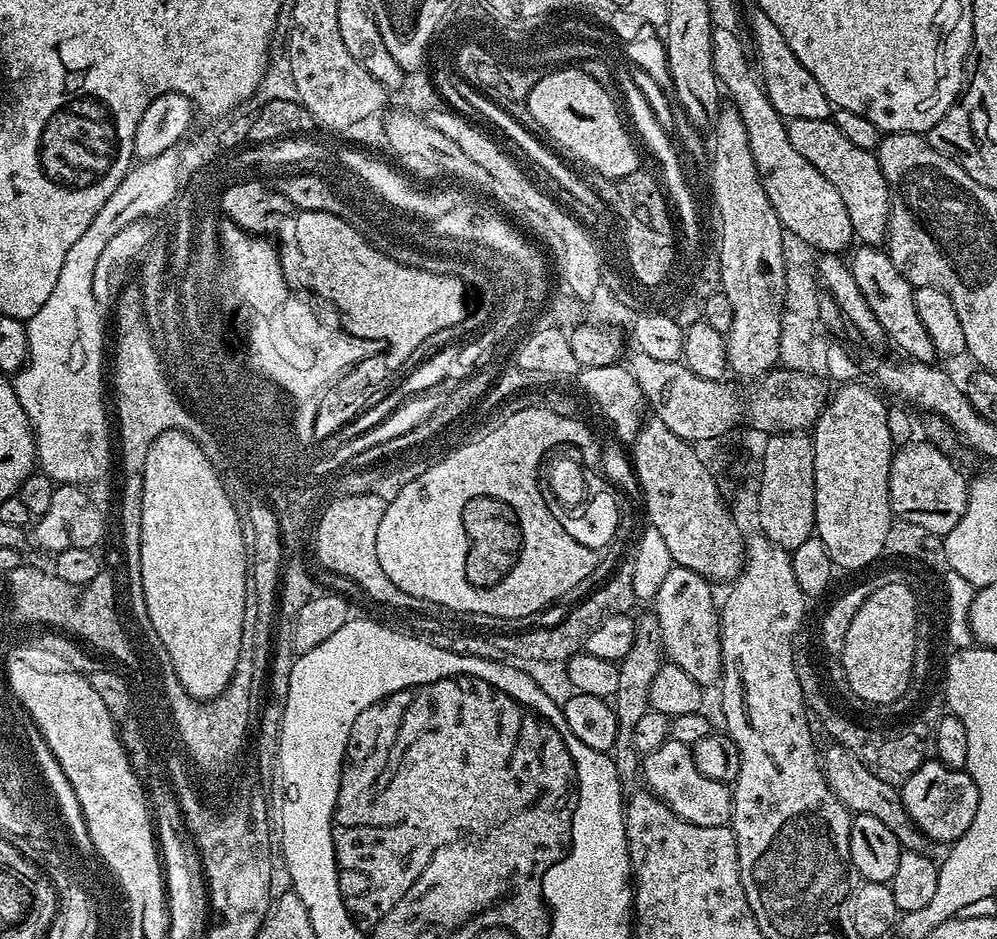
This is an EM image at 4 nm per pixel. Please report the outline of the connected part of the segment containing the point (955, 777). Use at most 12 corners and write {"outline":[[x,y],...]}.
{"outline":[[929,758],[900,788],[906,814],[943,846],[978,814],[971,774]]}

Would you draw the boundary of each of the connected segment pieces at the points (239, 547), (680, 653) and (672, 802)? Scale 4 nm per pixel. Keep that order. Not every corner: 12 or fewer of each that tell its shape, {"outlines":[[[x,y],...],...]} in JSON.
{"outlines":[[[189,439],[142,465],[146,609],[179,682],[238,666],[240,518]],[[674,566],[654,601],[663,655],[702,686],[722,671],[713,585]],[[669,739],[643,753],[642,780],[678,818],[731,825],[732,790]]]}

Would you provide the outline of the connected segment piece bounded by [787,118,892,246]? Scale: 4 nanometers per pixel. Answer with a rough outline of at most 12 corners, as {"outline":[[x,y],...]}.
{"outline":[[831,119],[787,126],[794,150],[838,190],[853,237],[883,245],[888,183],[875,152]]}

